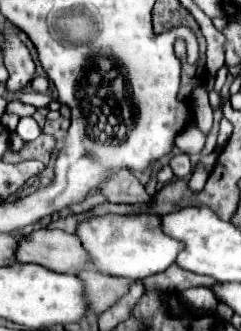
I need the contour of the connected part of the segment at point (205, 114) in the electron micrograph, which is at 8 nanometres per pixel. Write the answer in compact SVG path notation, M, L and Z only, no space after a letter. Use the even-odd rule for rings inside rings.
M194 86L192 90L192 98L196 98L196 122L198 122L198 128L202 130L202 134L208 134L210 128L212 128L212 106L208 102L208 92L204 90L204 86Z

